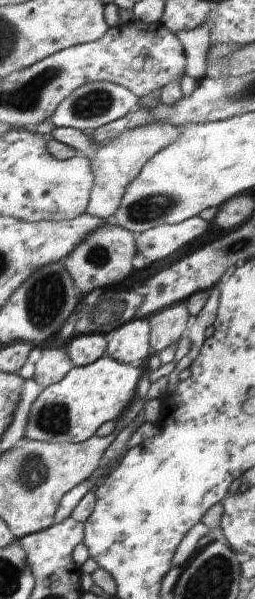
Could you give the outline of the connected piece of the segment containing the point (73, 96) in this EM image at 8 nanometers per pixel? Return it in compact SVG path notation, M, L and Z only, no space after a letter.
M95 81L85 83L75 89L56 107L54 115L46 121L52 123L56 127L74 128L80 131L86 129L98 129L100 126L106 125L112 121L116 121L126 113L130 113L137 109L139 97L136 97L130 89L122 87L117 83L107 81Z

